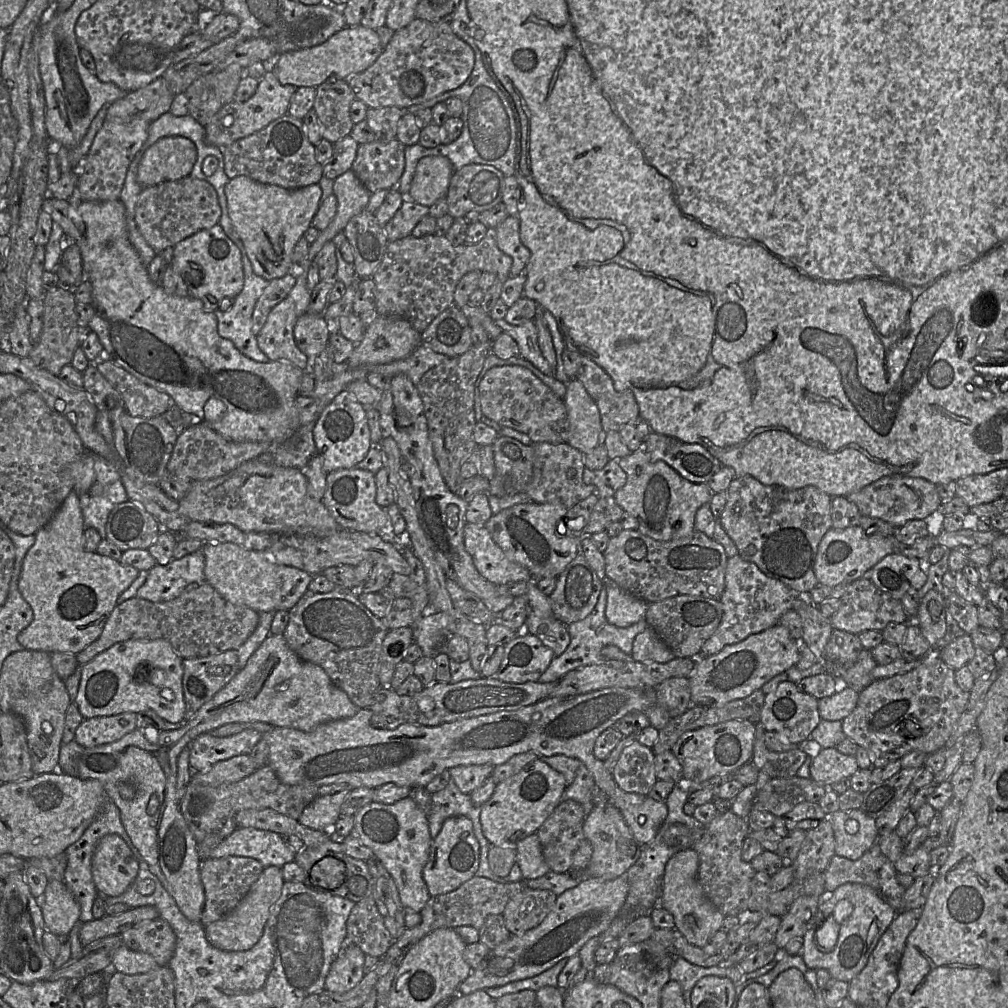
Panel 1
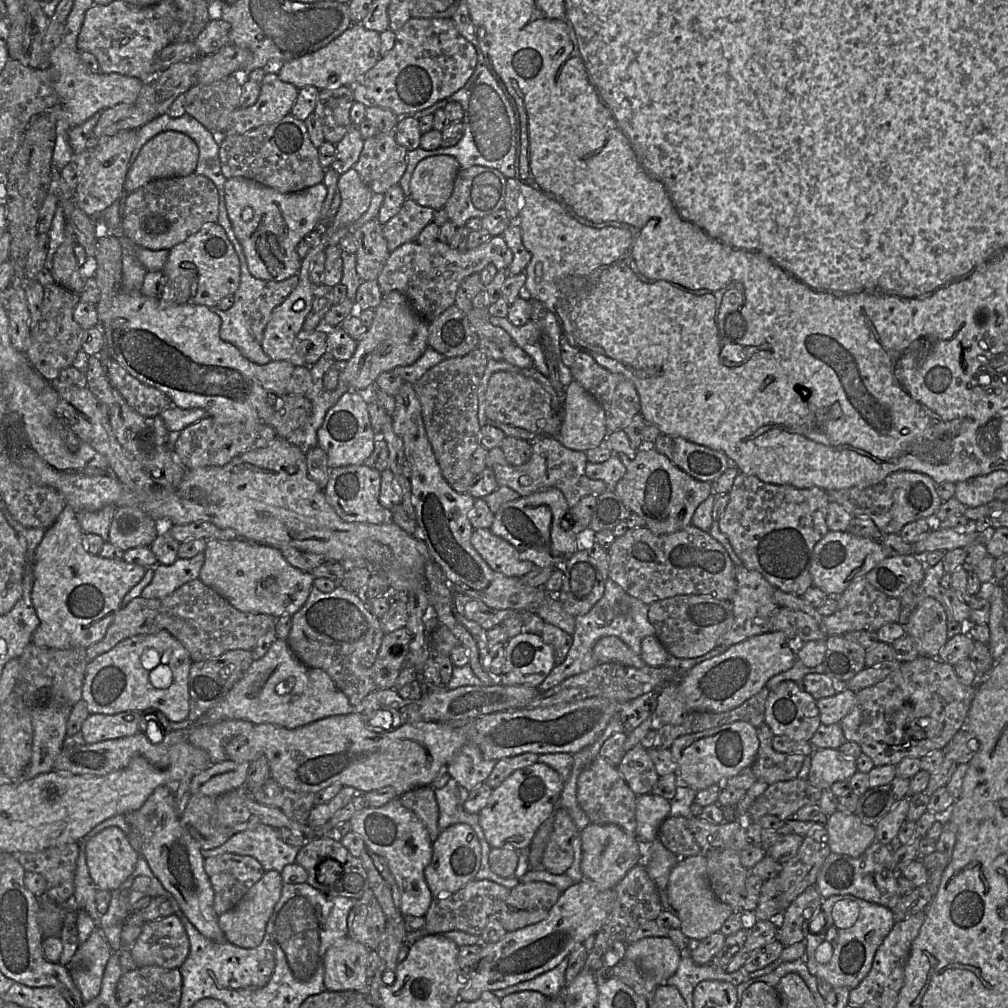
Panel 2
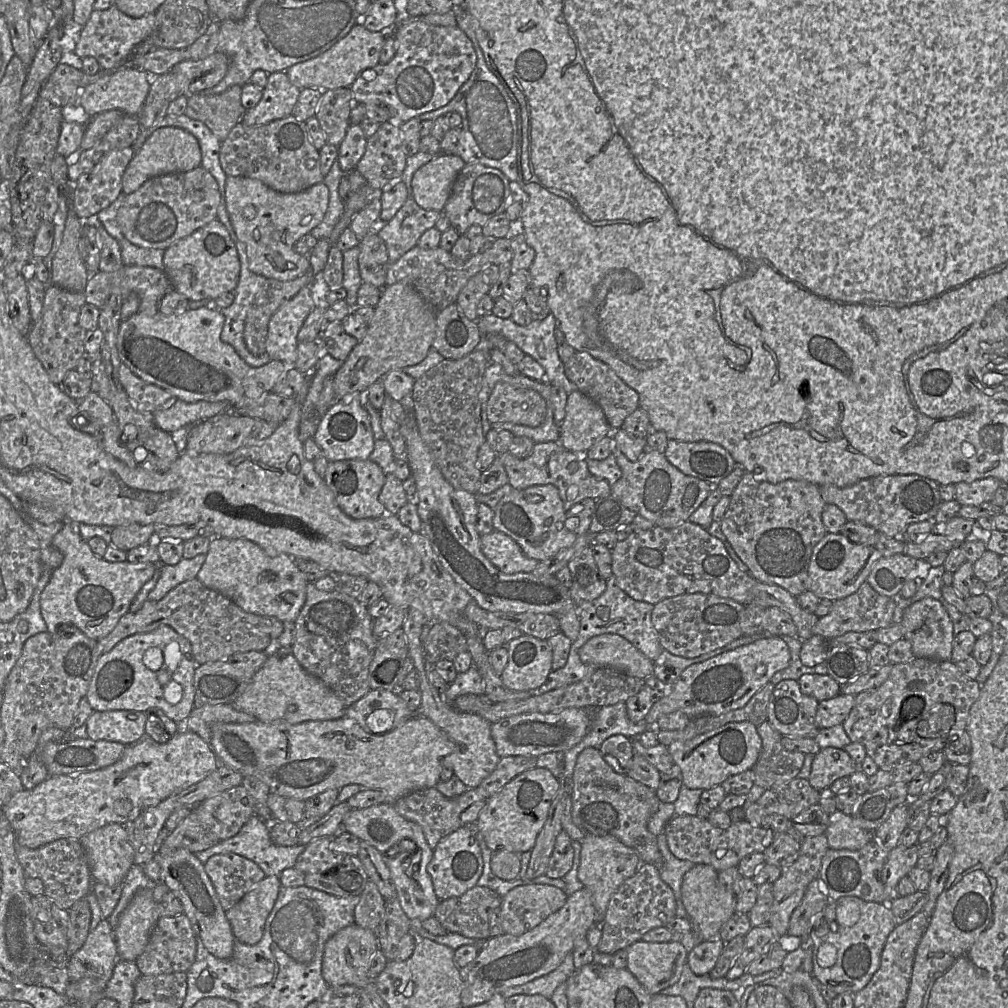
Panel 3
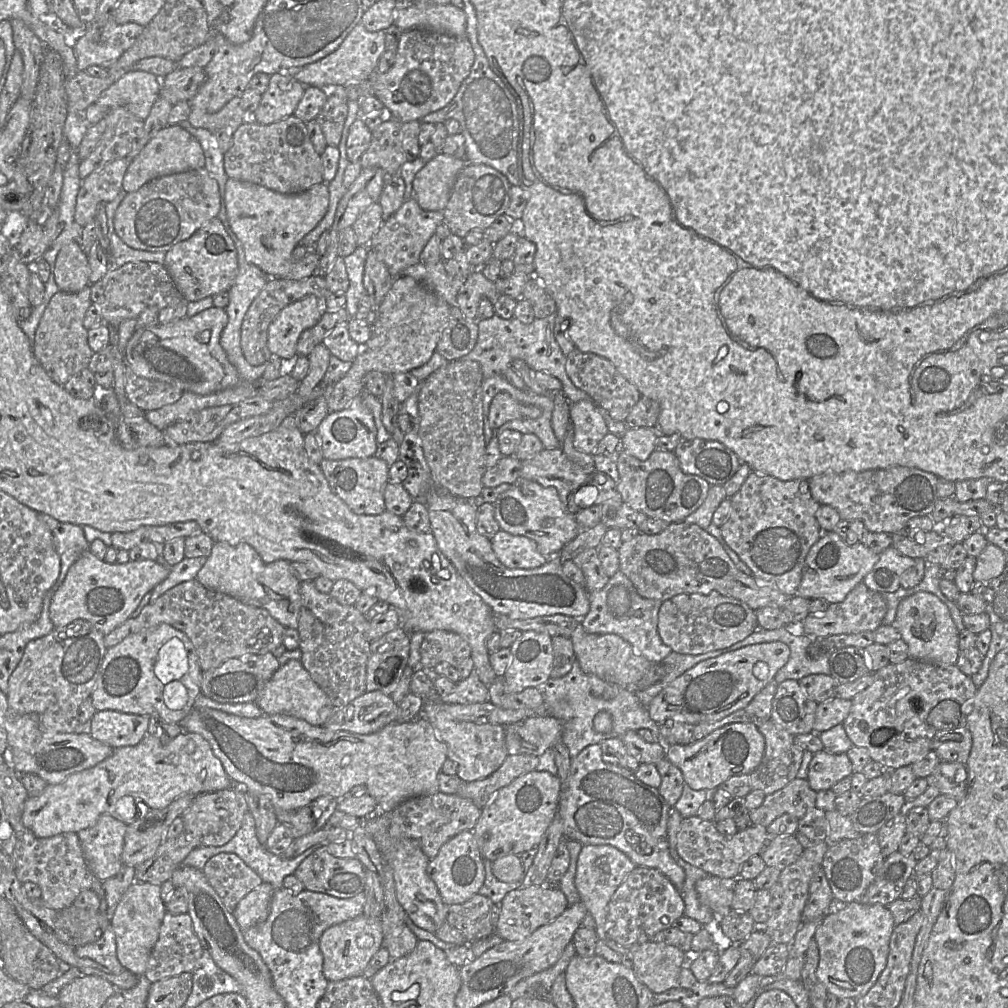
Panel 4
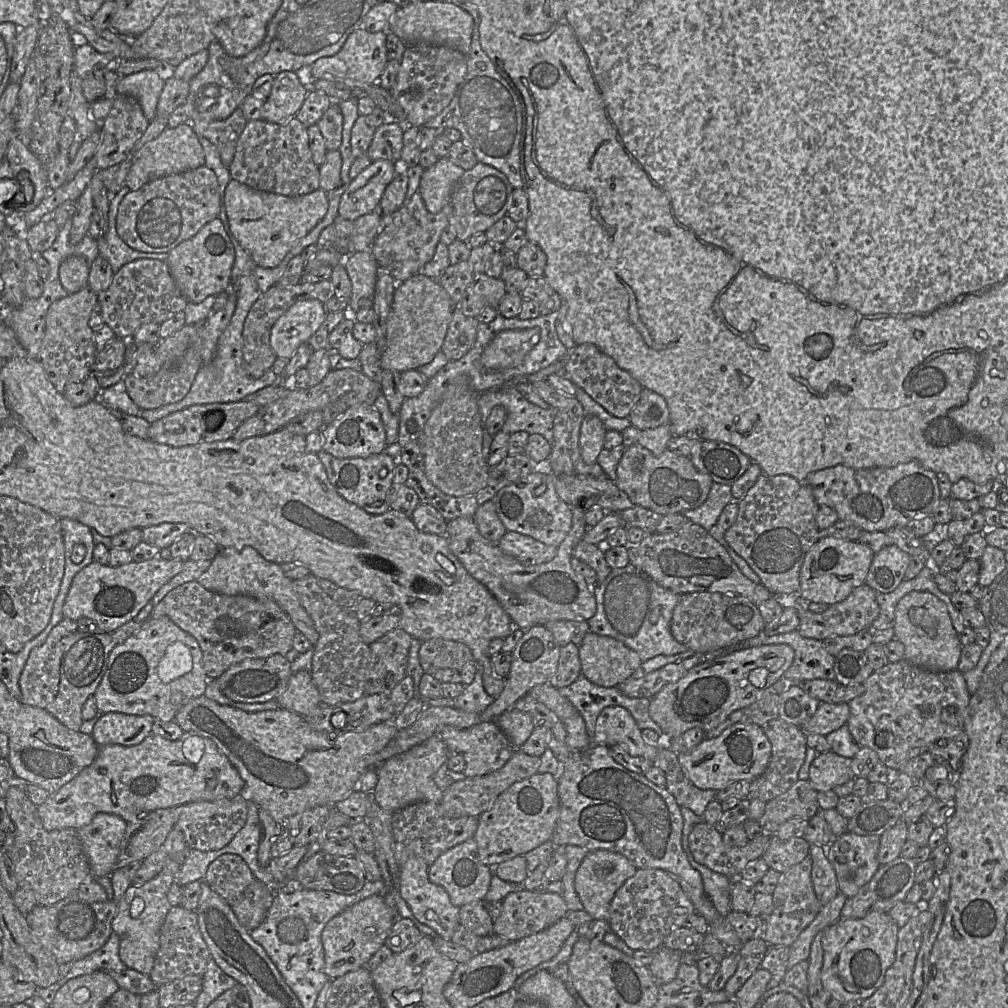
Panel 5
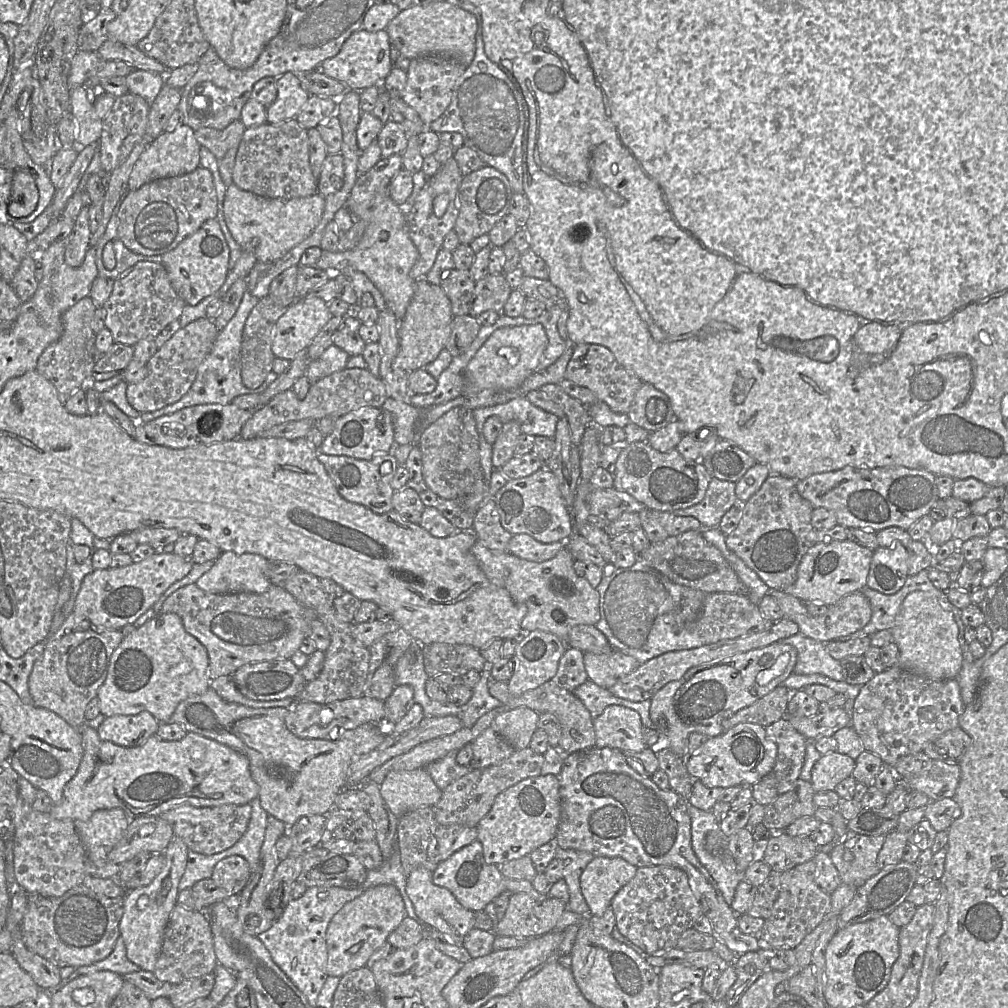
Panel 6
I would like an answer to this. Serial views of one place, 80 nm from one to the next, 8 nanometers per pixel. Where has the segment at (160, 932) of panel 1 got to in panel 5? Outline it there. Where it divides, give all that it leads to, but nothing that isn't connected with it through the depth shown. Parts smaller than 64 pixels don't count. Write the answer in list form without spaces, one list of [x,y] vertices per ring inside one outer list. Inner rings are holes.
[[[180,905],[172,906],[161,929],[160,946],[149,976],[156,986],[161,986],[185,976],[202,975],[210,957],[210,951],[199,929],[196,912]]]

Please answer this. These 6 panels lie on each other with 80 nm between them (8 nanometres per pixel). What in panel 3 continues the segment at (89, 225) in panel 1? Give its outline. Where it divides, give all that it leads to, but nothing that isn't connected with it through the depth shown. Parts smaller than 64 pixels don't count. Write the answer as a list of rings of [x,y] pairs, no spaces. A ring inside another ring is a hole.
[[[213,304],[181,314],[148,316],[140,312],[122,321],[117,335],[117,351],[122,364],[143,381],[156,385],[187,403],[199,401],[227,402],[231,409],[239,409],[262,395],[267,395],[285,371],[282,361],[271,360],[260,367],[249,366],[235,349],[221,341],[225,317]]]

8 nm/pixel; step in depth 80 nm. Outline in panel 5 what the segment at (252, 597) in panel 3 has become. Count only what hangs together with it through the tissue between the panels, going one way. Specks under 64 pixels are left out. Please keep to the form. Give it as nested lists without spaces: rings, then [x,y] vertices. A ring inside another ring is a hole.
[[[245,546],[241,550],[233,547],[220,548],[197,581],[213,592],[225,595],[244,594],[275,601],[289,615],[296,630],[305,636],[312,646],[317,643],[319,634],[311,617],[301,605],[293,581],[284,575],[280,564],[265,560],[253,547]]]

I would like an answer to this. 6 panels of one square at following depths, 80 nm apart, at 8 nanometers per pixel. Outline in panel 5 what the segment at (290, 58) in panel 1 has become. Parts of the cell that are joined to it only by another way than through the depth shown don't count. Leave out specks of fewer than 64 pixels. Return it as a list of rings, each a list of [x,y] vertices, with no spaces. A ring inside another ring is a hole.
[[[359,28],[348,36],[342,48],[335,55],[319,58],[309,66],[308,73],[313,80],[327,78],[348,83],[377,83],[388,62],[386,37],[385,31],[368,32]]]

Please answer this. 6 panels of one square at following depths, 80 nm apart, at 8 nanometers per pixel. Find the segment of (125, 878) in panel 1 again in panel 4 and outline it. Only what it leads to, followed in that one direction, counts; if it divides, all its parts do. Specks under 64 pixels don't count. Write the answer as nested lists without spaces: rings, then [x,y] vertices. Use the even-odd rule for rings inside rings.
[[[102,814],[93,826],[78,832],[84,858],[96,879],[106,881],[115,876],[124,866],[122,851],[126,830],[126,823],[115,819],[109,814]]]

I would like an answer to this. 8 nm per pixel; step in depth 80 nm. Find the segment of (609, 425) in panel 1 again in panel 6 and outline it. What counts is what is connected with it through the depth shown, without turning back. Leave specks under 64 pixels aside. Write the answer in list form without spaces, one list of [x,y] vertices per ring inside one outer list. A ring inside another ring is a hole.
[[[579,344],[574,346],[568,363],[565,379],[591,390],[600,402],[607,404],[616,413],[628,413],[642,381],[632,371],[623,367],[614,354],[599,344]]]

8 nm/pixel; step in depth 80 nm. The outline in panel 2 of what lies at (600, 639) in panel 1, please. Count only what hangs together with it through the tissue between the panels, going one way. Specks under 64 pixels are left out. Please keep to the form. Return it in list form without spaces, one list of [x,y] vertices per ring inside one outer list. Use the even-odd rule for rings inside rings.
[[[608,578],[605,580],[605,590],[601,599],[586,614],[575,617],[575,632],[573,643],[560,665],[555,665],[548,676],[538,686],[540,692],[545,692],[565,679],[586,672],[599,664],[593,654],[595,643],[606,636],[616,636],[621,639],[636,655],[641,655],[641,642],[647,636],[655,636],[655,629],[648,620],[649,605],[628,595],[619,585]]]

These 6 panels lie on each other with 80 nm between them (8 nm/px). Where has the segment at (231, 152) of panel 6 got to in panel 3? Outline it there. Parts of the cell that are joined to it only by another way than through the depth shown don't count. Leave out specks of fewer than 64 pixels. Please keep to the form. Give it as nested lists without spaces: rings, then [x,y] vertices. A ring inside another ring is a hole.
[[[234,85],[220,94],[187,95],[185,115],[202,122],[222,143],[246,111],[241,103],[241,92],[242,87]]]

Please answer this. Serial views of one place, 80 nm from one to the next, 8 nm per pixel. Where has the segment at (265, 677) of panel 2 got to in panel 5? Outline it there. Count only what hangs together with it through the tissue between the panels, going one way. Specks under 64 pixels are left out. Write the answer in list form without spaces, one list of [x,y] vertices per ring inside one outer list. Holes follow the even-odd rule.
[[[307,671],[293,673],[284,692],[276,700],[280,708],[307,717],[321,704],[320,694]]]

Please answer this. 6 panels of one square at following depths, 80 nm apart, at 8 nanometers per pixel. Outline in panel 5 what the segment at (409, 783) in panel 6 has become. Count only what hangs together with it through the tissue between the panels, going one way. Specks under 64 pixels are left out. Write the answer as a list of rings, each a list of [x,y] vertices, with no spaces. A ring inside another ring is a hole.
[[[434,735],[408,751],[388,759],[376,767],[378,782],[371,792],[374,800],[390,814],[419,801],[441,802],[444,792],[435,783],[434,775],[447,762],[449,756],[446,743],[439,735]]]

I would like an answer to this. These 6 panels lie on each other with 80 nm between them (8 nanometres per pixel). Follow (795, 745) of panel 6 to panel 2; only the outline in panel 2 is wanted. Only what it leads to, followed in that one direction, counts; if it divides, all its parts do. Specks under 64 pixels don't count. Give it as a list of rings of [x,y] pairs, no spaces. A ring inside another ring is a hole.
[[[764,722],[756,728],[759,748],[752,763],[752,771],[757,780],[768,785],[794,779],[801,770],[805,756],[799,753],[781,753],[772,747],[774,734]]]

